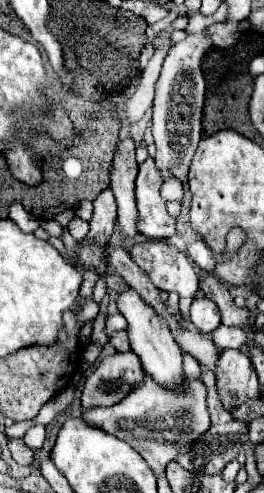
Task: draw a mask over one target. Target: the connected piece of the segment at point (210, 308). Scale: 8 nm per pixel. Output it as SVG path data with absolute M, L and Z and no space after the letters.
M195 297L191 303L191 321L203 333L211 333L221 325L221 315L217 305L207 297Z

